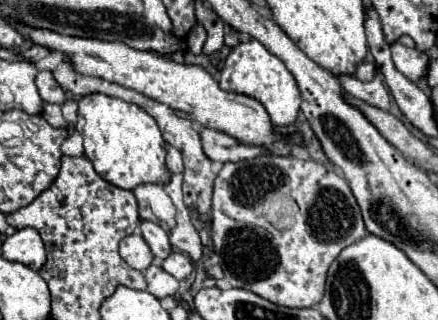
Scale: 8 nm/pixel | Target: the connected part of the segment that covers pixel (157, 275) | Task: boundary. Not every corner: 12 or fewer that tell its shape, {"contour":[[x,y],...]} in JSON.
{"contour":[[159,264],[143,274],[147,290],[159,300],[173,296],[179,282]]}

